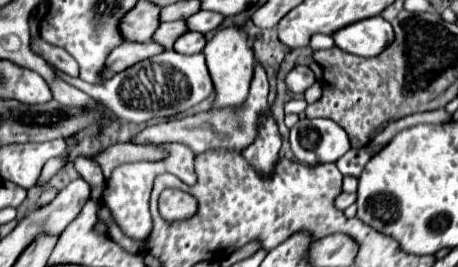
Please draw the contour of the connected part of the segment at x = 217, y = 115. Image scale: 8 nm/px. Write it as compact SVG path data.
M257 64L255 76L251 80L251 92L247 96L247 102L241 112L231 110L213 110L213 112L201 112L195 116L183 116L175 120L161 122L157 126L149 126L137 136L131 138L135 144L157 144L157 142L183 142L187 144L195 154L211 152L211 150L227 150L227 152L243 152L249 144L253 144L253 138L257 138L259 132L259 120L271 112L267 104L267 92L269 82L265 76L265 70Z

